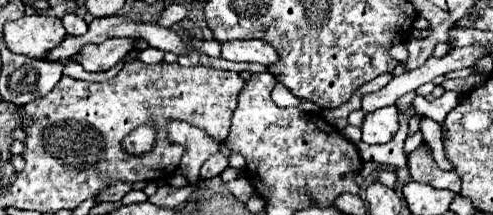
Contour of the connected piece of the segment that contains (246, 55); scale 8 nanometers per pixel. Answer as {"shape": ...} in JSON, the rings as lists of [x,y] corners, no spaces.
{"shape":[[[247,39],[247,41],[223,43],[223,59],[227,59],[227,61],[253,61],[253,63],[271,65],[279,59],[279,55],[267,41]]]}

